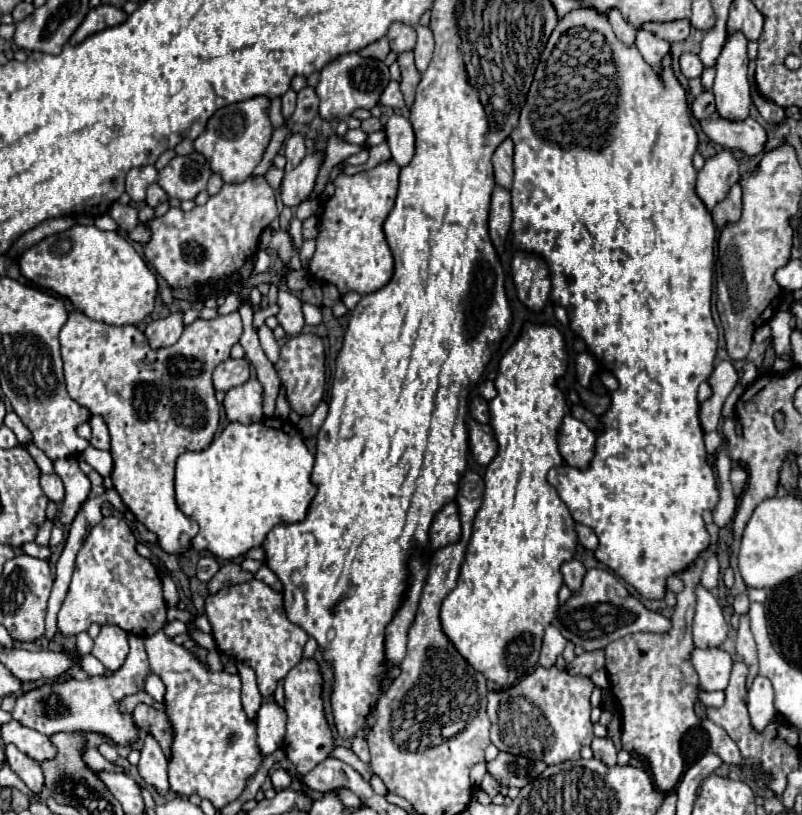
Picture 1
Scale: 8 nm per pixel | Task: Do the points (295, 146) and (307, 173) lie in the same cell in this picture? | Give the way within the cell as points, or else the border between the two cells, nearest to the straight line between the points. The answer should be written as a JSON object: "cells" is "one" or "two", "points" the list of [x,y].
{"cells":"two","points":[[285,173],[290,172],[291,170],[293,170],[293,168],[296,168],[303,161],[303,158],[305,158],[305,156],[307,156],[309,152]]}

